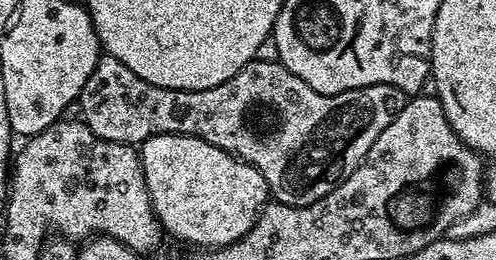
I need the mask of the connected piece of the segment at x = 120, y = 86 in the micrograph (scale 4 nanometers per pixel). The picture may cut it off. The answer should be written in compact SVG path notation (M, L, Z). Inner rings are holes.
M103 55L88 82L84 82L76 108L82 111L80 119L90 127L92 134L108 142L140 146L148 138L160 134L200 138L260 169L269 195L277 203L297 208L308 206L324 198L324 194L344 182L348 174L360 166L364 154L372 150L372 142L376 142L382 131L398 117L398 111L406 105L407 97L396 86L387 84L349 88L346 92L325 96L312 90L308 82L296 78L296 74L289 72L282 64L273 59L262 59L251 60L235 76L228 78L228 82L220 82L220 86L189 92L152 86L152 82L144 82L144 78L132 74L124 62Z

